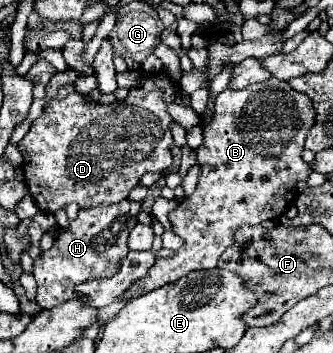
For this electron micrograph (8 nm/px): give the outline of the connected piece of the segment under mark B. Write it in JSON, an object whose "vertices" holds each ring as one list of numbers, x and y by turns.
{"vertices":[[267,79,263,83,249,85,247,89,233,91,225,89,215,97,215,113,213,121,203,127,205,131,205,143,197,149,197,161,201,167,199,183,195,187,195,193,185,199,185,203,179,203,171,213,169,221,173,223,173,231,185,241,185,245,171,257,163,261,155,261,155,265,149,269,149,273,131,285,129,291,125,291,121,297,137,297,147,291,153,291,161,285,175,283,177,279,189,275,191,271,207,271,217,265,217,259,221,253,233,243,233,235,237,227,241,225,259,225,263,221,277,219,291,207,297,195,297,183,309,179,311,167,303,161,303,143,309,135,309,129,315,123,315,111,313,103,305,93,293,91,289,87,289,81,281,79]]}

